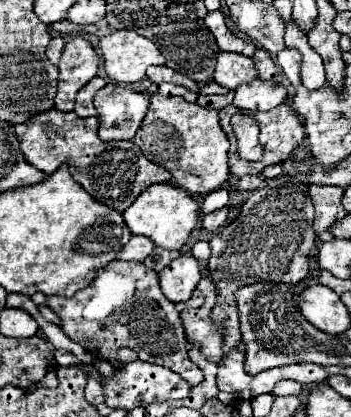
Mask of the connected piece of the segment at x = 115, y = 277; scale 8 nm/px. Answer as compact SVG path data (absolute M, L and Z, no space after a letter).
M113 260L97 272L95 280L87 288L79 290L75 296L47 296L47 306L61 318L61 330L65 336L99 358L113 358L121 346L127 346L137 350L139 360L163 364L181 374L187 382L203 380L201 368L187 356L189 342L185 338L179 312L161 292L157 272L147 268L143 262Z

